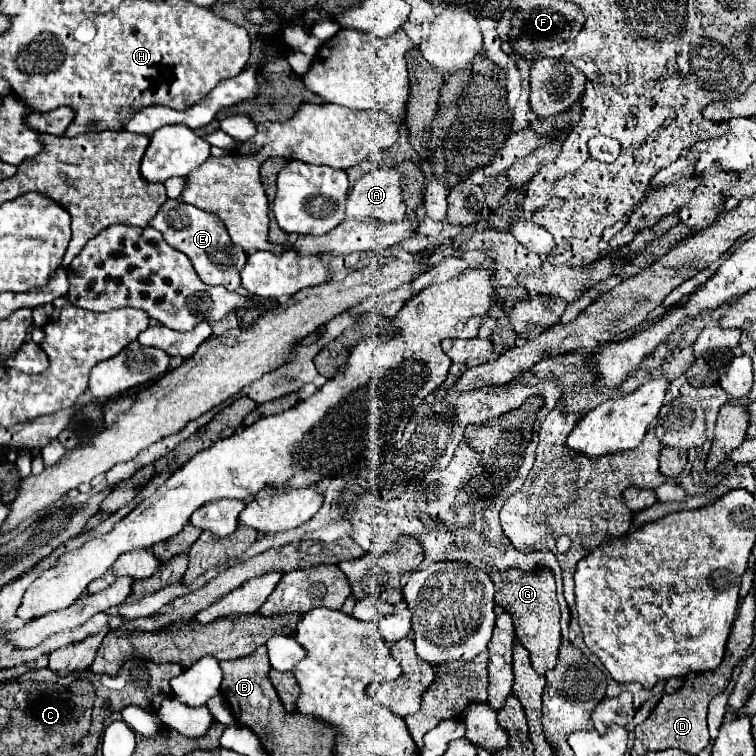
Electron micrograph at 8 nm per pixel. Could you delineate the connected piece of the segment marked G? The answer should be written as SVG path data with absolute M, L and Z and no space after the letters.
M506 570L506 574L492 572L490 578L496 586L496 604L512 616L516 638L530 652L532 668L538 674L546 674L556 666L560 650L560 610L552 572L538 570L536 574L524 574L522 570Z

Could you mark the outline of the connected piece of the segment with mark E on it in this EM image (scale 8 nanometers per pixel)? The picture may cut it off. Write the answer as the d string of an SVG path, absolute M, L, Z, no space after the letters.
M176 198L168 200L158 210L158 214L150 220L150 226L160 230L172 248L184 252L192 260L198 276L206 284L224 286L228 290L236 290L240 286L240 270L246 264L246 254L242 248L230 244L228 232L224 230L224 224L220 222L220 218L216 218L216 214L208 214L208 210L200 210Z

